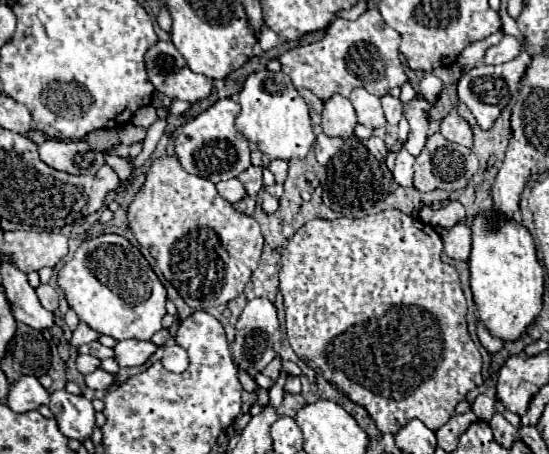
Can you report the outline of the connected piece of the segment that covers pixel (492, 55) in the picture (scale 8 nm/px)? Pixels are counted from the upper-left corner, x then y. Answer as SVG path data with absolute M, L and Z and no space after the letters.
M506 35L498 45L490 47L484 55L484 61L488 65L498 65L498 63L506 63L506 61L512 61L520 55L520 43L516 41L516 37L512 35Z

